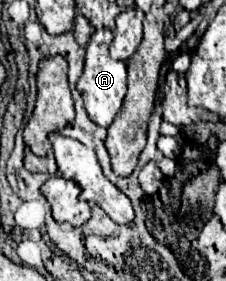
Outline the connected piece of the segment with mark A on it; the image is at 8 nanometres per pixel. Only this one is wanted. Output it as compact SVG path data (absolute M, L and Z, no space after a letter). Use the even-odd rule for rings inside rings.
M102 28L96 30L86 46L86 62L84 72L78 78L78 90L84 98L84 108L90 116L90 120L102 128L108 128L116 116L116 112L122 106L124 94L126 94L126 64L120 60L112 60L108 54L108 46L112 42L112 32Z

